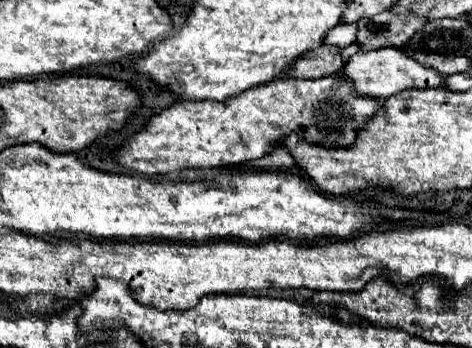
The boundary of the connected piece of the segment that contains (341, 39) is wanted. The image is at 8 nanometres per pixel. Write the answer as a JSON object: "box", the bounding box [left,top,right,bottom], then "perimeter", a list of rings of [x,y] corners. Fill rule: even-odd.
{"box":[323,23,355,47],"perimeter":[[[345,23],[345,25],[337,25],[333,27],[325,39],[323,45],[335,45],[335,47],[347,47],[355,41],[355,25],[353,23]]]}

